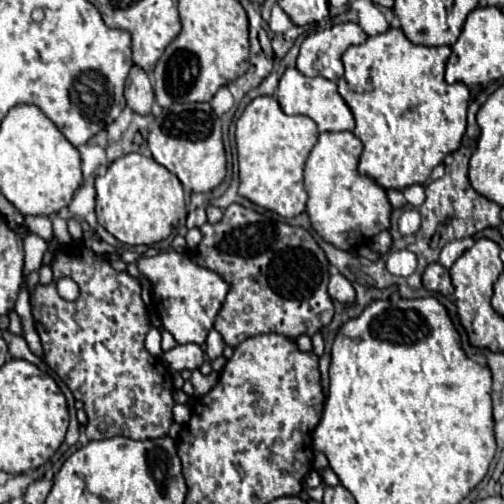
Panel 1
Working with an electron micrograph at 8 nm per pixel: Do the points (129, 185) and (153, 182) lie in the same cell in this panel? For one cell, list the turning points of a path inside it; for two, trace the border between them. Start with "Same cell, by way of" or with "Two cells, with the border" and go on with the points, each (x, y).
Same cell, by way of (141, 183)

